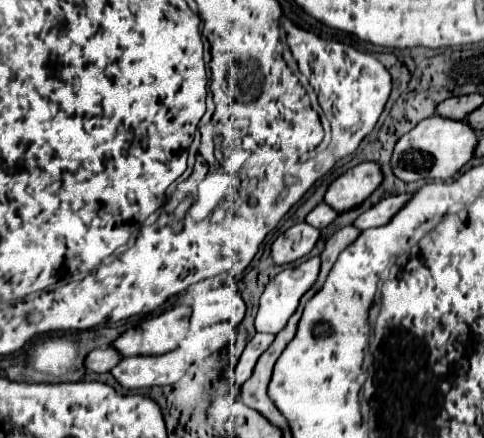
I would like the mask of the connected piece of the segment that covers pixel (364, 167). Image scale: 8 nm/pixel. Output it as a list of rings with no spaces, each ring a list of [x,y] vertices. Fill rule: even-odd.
[[[363,162],[339,176],[327,190],[325,202],[337,212],[347,212],[369,198],[383,182],[383,172],[377,162]]]

